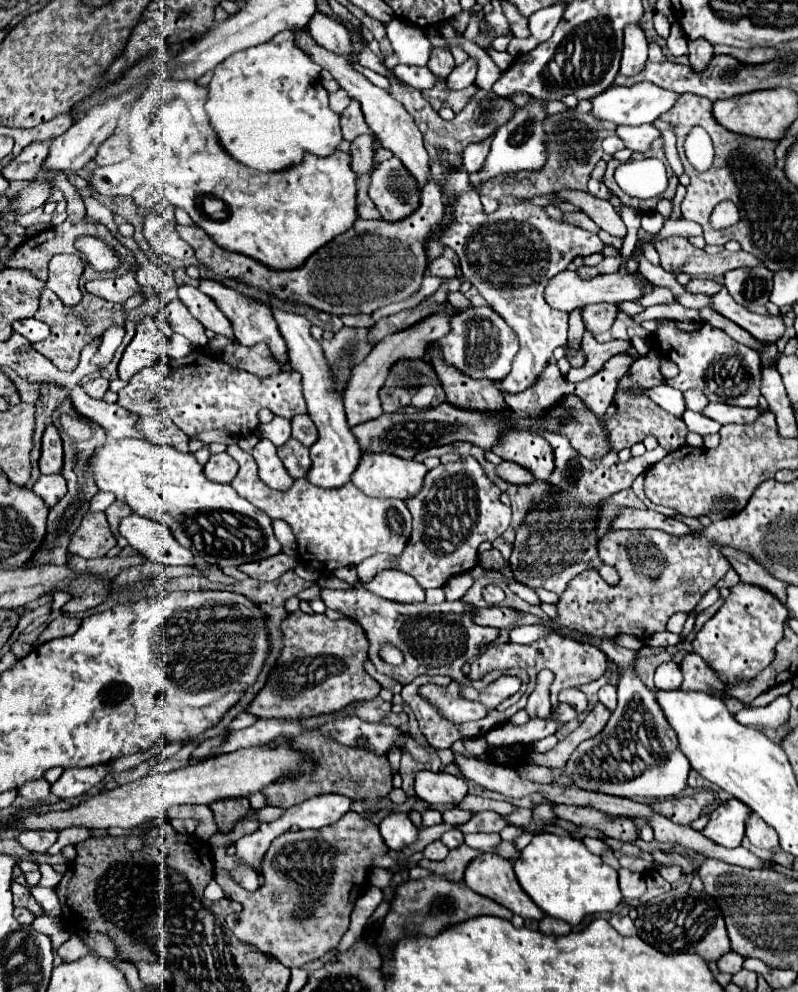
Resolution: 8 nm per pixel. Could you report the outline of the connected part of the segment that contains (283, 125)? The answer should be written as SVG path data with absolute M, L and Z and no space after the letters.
M281 31L263 45L229 55L223 63L219 63L219 67L215 67L209 83L209 99L205 109L221 145L243 165L265 173L281 171L299 163L305 151L315 155L331 155L331 151L335 151L343 139L339 115L329 109L327 91L319 81L321 67L303 55L303 51L299 51L291 39L291 31Z

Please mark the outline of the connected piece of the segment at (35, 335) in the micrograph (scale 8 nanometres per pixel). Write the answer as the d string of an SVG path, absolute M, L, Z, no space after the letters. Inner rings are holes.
M25 319L25 321L15 321L13 329L17 333L21 333L25 339L29 339L31 343L39 343L43 339L47 339L49 335L49 327L43 321L37 319Z

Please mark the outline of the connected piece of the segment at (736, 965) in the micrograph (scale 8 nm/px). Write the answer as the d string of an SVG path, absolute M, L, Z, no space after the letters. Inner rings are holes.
M729 951L725 953L719 961L717 961L717 967L721 973L729 973L729 975L735 975L739 969L741 969L741 963L743 963L745 957L741 957L739 953L735 951Z

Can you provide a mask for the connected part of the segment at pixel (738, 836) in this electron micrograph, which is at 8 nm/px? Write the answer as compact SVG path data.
M733 797L713 809L703 835L729 849L739 847L743 841L747 817L751 817L751 809Z

